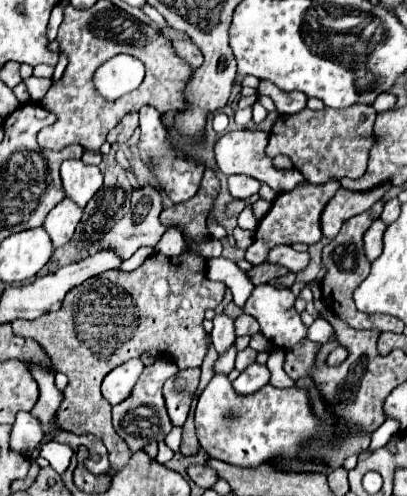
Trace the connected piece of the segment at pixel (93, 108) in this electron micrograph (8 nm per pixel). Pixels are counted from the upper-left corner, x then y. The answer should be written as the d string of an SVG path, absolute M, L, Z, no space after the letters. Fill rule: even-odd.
M96 1L90 9L76 9L68 5L64 9L64 21L58 31L58 41L60 51L68 55L68 67L62 79L53 82L40 102L45 109L56 113L57 117L54 124L41 129L37 135L38 145L42 149L60 151L66 145L78 143L84 149L98 151L100 145L106 141L108 131L116 127L116 123L130 111L140 111L140 107L144 105L152 105L160 113L186 109L184 89L194 69L176 55L170 39L166 39L154 27L114 7L110 1ZM116 53L130 53L140 59L146 67L146 77L132 93L126 93L116 101L108 101L100 97L92 77L94 71Z

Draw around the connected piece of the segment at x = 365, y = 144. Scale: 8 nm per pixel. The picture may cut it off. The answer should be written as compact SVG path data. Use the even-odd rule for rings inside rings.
M358 105L348 109L302 109L294 115L280 115L272 133L270 143L266 147L266 155L288 155L294 163L294 167L306 177L306 181L320 185L330 179L340 181L342 177L358 179L366 173L368 163L368 151L374 133L374 119L376 111L370 105Z

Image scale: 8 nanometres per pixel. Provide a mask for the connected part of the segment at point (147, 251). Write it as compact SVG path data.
M142 247L132 255L132 257L126 261L124 261L119 267L119 270L123 271L133 271L140 267L144 261L150 257L150 255L154 252L153 248L150 247Z

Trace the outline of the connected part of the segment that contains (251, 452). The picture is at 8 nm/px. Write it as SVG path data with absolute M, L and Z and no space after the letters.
M214 375L214 379L202 391L194 421L196 421L196 433L202 449L210 457L222 459L224 463L238 465L238 467L258 467L260 463L266 463L270 457L276 455L298 455L302 443L318 429L318 419L308 407L308 397L304 389L296 389L296 387L276 389L272 385L266 385L254 395L240 397L234 393L226 375Z

